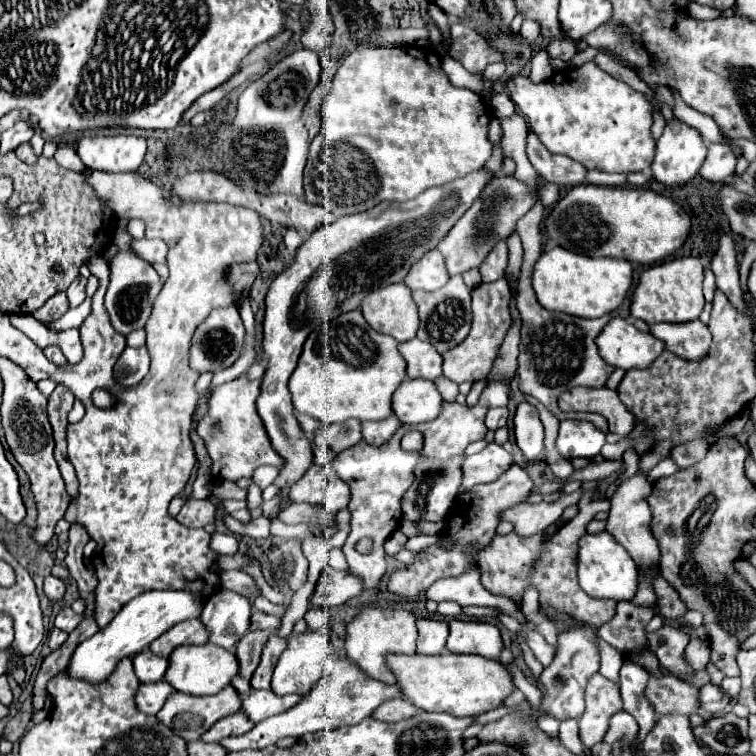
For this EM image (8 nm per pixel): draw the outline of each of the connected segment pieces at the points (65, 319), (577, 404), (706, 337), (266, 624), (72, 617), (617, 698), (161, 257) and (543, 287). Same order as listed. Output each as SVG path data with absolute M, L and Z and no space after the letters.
M85 298L83 304L67 310L61 318L51 320L51 322L43 322L43 324L47 330L53 330L53 332L61 332L67 328L79 328L83 324L83 320L89 316L89 312L91 312L91 298Z
M573 388L559 396L563 412L595 412L607 418L609 432L627 436L635 428L635 418L617 396L617 390L607 388Z
M691 320L681 324L671 324L671 322L653 324L651 334L665 342L665 350L685 360L703 358L711 342L711 332L701 320Z
M253 612L249 630L277 630L279 626L281 626L281 618L265 612Z
M65 605L55 617L54 626L69 634L80 624L82 619L83 616L76 614L71 606Z
M593 674L585 690L585 712L579 718L579 738L587 748L603 740L609 718L623 710L619 686L601 674Z
M135 240L133 248L149 264L165 264L167 246L163 240Z
M555 246L539 256L531 280L537 300L545 310L581 318L601 318L621 306L633 284L633 264L619 258L589 258Z

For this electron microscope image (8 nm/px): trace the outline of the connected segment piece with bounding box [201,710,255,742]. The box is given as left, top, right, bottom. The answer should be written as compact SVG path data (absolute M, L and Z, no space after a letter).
M239 710L239 712L231 714L231 716L221 718L219 722L215 722L215 724L209 728L209 732L205 732L205 736L201 736L201 740L205 740L205 742L219 742L219 740L223 740L223 738L227 738L227 736L245 734L245 732L249 732L253 726L255 726L255 724L247 720L245 712Z

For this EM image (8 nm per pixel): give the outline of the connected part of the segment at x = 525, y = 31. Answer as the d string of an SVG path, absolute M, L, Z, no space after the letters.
M523 20L521 24L521 36L527 40L527 42L533 42L537 36L539 36L539 24L537 20Z

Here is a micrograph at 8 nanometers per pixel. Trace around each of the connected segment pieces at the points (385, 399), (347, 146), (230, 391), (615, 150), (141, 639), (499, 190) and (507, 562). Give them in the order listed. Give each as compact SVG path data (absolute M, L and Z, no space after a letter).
M359 310L337 316L331 322L317 326L303 344L297 368L289 378L289 392L293 396L293 406L297 412L317 418L321 424L329 426L335 422L345 422L349 418L357 420L385 420L391 416L391 394L405 378L405 360L397 352L395 340L387 334L375 332Z
M397 46L397 48L361 48L361 50L351 52L345 58L345 62L341 64L341 68L337 70L329 94L323 98L321 118L323 118L323 128L317 134L317 138L311 142L309 160L307 160L307 166L305 166L305 182L303 182L303 186L305 186L305 200L309 204L325 206L335 218L367 212L369 208L377 206L383 200L407 202L407 200L419 196L423 190L431 188L431 186L441 186L441 184L447 184L447 182L451 182L455 178L461 178L461 176L465 176L465 174L469 174L473 170L479 170L493 154L493 144L489 140L489 122L493 118L493 112L491 112L489 104L485 100L481 100L481 96L477 98L475 92L453 86L449 82L447 74L443 72L443 68L441 68L439 54L433 48L421 48L421 46L407 46L405 48L405 46Z
M239 376L233 382L217 386L209 398L209 412L199 422L197 432L205 440L207 452L213 460L211 476L217 482L239 480L243 476L251 478L255 468L261 464L271 464L277 468L281 468L283 464L283 460L271 448L263 422L255 410L255 398L259 396L259 384L261 384L259 380L249 382L245 376Z
M593 60L579 68L559 70L543 84L515 76L507 82L507 92L549 152L565 154L601 172L629 174L651 168L655 156L651 104L643 94L603 72Z
M149 590L135 596L105 628L101 628L95 636L87 638L77 646L71 656L69 674L75 678L85 678L89 682L103 682L123 656L141 652L177 622L199 618L203 604L205 602L201 600L201 596L189 590Z
M495 176L483 190L483 194L473 202L473 206L447 232L445 240L441 240L441 244L437 246L437 250L445 256L449 276L463 274L469 268L481 266L481 262L495 246L495 242L507 238L515 230L517 220L535 204L537 198L539 198L537 192L531 192L525 184L517 182L513 176Z
M593 488L583 494L579 500L579 512L573 520L565 522L557 534L551 536L551 540L543 542L541 534L521 538L515 532L507 536L495 536L489 544L489 548L483 548L477 554L477 564L481 570L481 584L491 592L499 596L513 598L517 604L521 604L521 594L525 586L535 586L539 590L539 604L541 610L549 616L553 614L569 614L579 622L601 626L609 622L615 614L615 600L597 600L585 594L577 582L577 568L575 568L575 556L579 550L581 536L587 534L587 524L593 520L597 512L608 512L611 508L609 500L593 500L592 496L597 491Z

